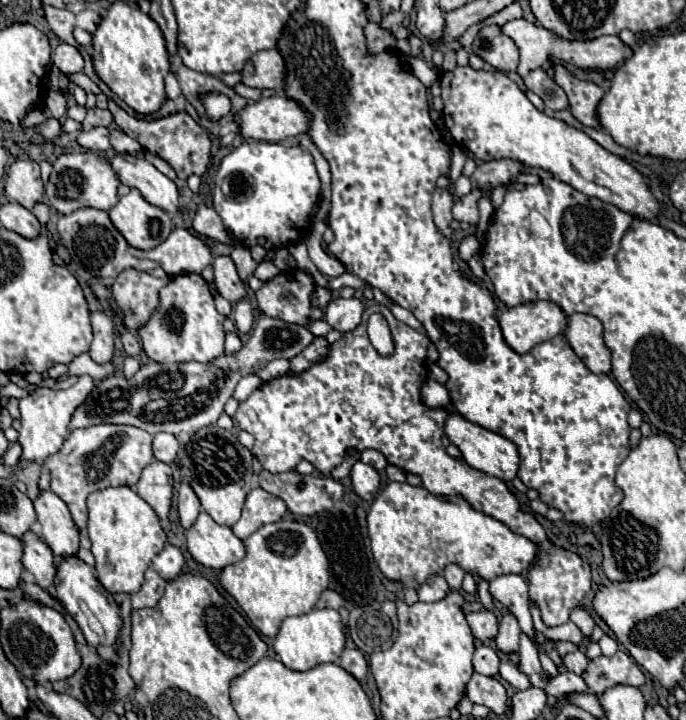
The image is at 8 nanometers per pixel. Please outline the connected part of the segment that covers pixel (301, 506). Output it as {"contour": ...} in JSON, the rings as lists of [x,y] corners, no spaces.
{"contour":[[[262,470],[258,474],[258,482],[260,488],[282,498],[288,510],[296,516],[314,516],[322,510],[330,510],[342,500],[342,484],[320,474],[302,476],[296,470],[270,474]]]}

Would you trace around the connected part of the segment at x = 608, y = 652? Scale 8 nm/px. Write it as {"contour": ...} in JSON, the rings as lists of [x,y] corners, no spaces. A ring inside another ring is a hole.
{"contour":[[[602,636],[602,638],[598,640],[598,646],[602,648],[602,654],[604,654],[604,656],[614,656],[616,650],[618,650],[616,640],[610,638],[610,636]]]}

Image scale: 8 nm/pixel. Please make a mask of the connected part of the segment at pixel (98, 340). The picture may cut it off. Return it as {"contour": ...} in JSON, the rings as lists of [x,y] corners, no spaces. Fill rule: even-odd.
{"contour":[[[92,312],[92,330],[94,330],[94,340],[90,344],[90,358],[98,364],[112,362],[114,358],[114,322],[106,312]]]}

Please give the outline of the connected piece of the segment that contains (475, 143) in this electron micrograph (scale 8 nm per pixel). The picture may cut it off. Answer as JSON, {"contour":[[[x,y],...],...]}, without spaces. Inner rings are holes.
{"contour":[[[456,66],[456,70],[442,74],[440,82],[444,124],[448,126],[452,138],[476,160],[514,158],[526,166],[548,170],[556,178],[574,186],[578,192],[614,204],[632,216],[658,220],[662,202],[652,194],[644,174],[640,174],[624,158],[604,150],[582,130],[536,110],[518,84],[504,72],[484,72],[472,70],[470,66]]]}

